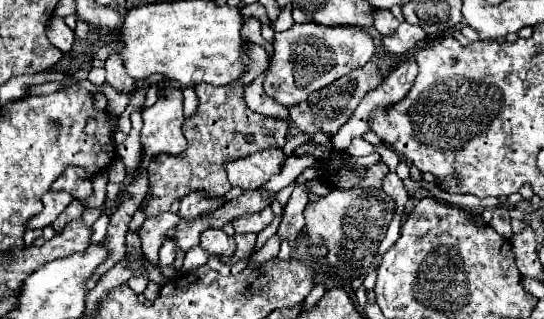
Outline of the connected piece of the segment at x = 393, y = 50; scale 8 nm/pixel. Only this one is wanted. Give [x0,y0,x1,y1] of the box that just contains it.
[380,22,426,54]

